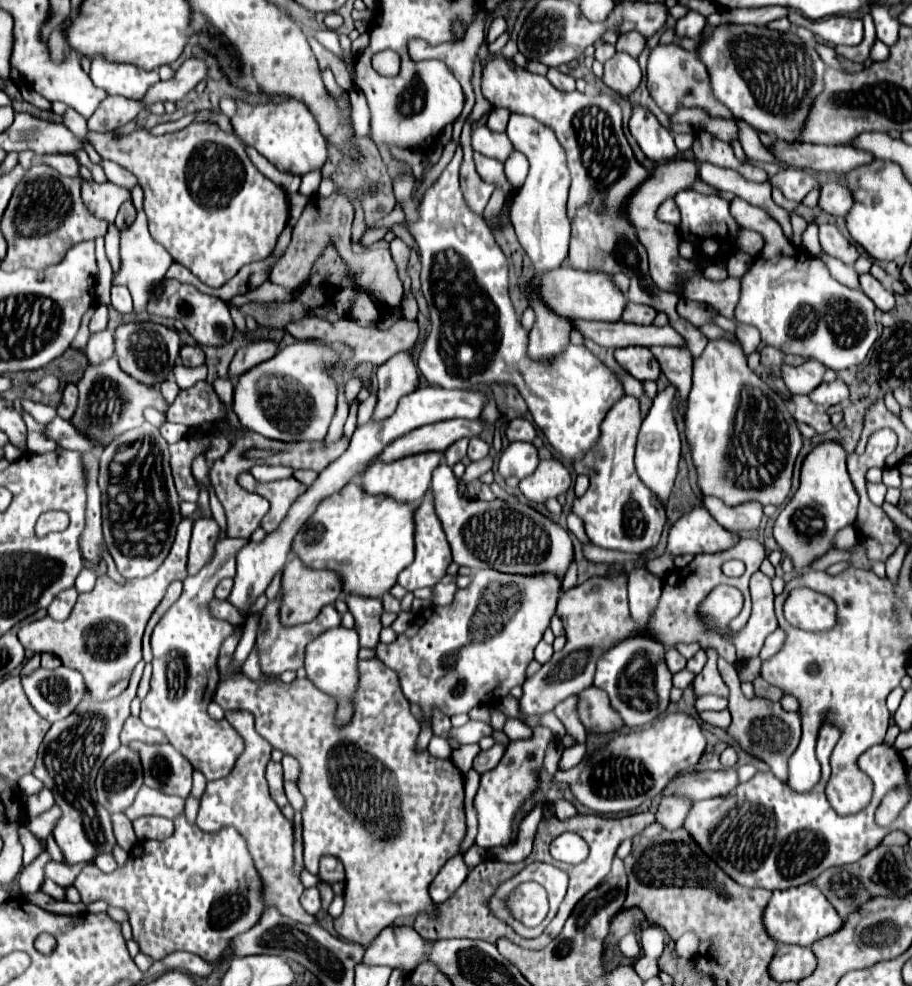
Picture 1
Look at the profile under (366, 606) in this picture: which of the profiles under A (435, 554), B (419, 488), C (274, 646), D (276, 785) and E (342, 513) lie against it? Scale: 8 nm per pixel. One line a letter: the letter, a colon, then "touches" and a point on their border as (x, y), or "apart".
A: apart
B: apart
C: touches (353, 618)
D: apart
E: touches (362, 595)

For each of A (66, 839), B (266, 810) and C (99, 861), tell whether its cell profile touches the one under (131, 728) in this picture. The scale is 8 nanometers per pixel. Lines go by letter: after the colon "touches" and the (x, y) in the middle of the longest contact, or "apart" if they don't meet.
A: touches (121, 730)
B: apart
C: apart

